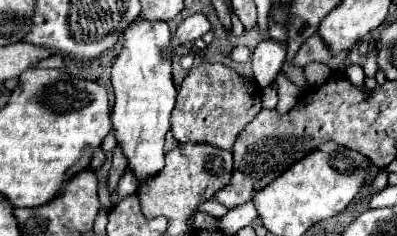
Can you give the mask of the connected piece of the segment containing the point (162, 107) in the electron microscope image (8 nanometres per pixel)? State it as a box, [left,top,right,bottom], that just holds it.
[112,18,176,186]

